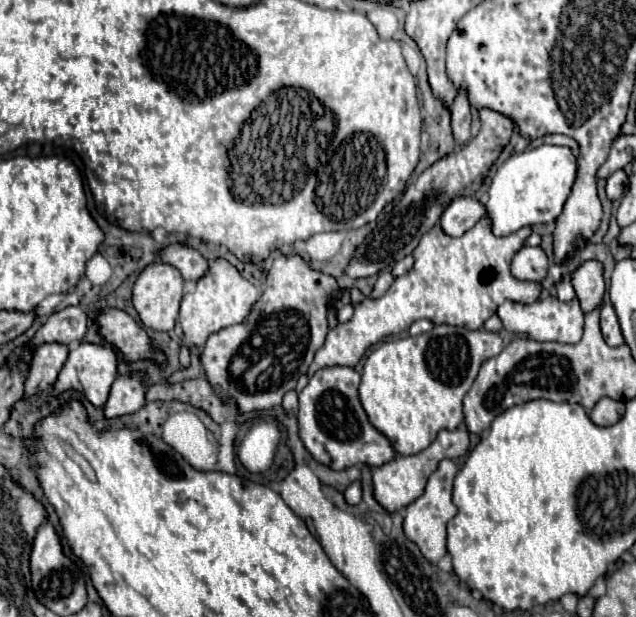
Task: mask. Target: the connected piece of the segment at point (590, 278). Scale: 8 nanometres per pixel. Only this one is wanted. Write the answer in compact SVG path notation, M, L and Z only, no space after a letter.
M586 261L572 273L572 285L584 313L590 313L602 305L604 297L604 277L602 265L598 261Z

